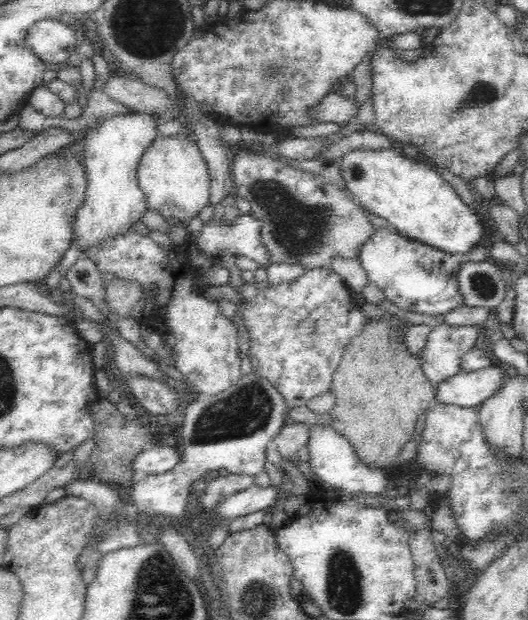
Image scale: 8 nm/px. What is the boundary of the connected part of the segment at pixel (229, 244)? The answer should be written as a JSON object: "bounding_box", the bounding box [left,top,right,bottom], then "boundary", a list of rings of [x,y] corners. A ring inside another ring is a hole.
{"bounding_box":[196,214,271,265],"boundary":[[[241,214],[234,221],[216,223],[211,218],[203,224],[200,237],[196,240],[198,249],[207,256],[215,257],[219,251],[229,251],[233,255],[245,255],[261,265],[271,263],[269,248],[261,238],[263,219]]]}

